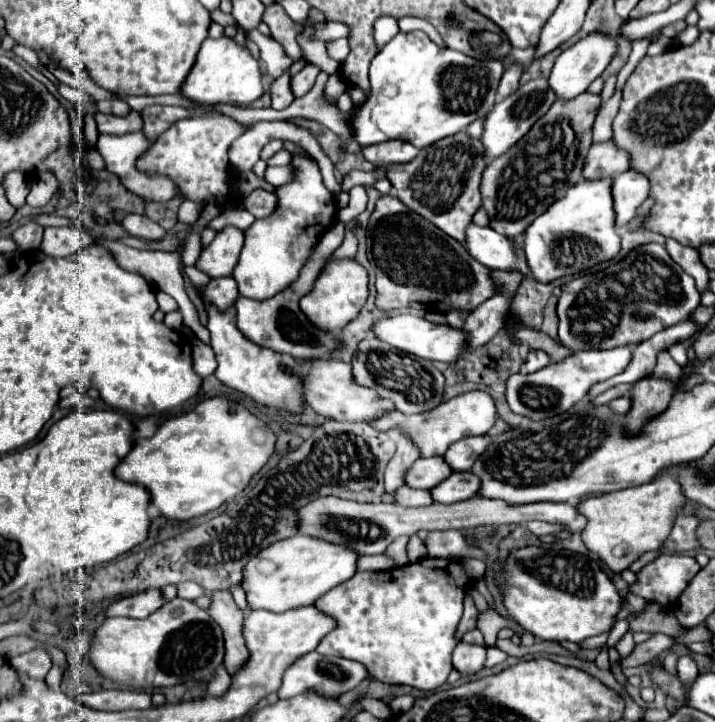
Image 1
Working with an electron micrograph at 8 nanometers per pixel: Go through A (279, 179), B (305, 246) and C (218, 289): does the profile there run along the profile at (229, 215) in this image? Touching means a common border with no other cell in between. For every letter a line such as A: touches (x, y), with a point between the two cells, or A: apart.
A: apart
B: touches (249, 225)
C: apart

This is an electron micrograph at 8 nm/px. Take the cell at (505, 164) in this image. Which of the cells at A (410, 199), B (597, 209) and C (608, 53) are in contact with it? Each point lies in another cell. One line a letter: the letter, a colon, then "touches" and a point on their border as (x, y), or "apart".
A: touches (480, 184)
B: touches (551, 204)
C: touches (571, 98)

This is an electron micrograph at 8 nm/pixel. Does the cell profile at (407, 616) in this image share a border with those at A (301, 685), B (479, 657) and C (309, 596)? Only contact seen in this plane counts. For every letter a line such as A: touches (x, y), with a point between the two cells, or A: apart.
A: touches (344, 658)
B: touches (451, 657)
C: touches (335, 586)

